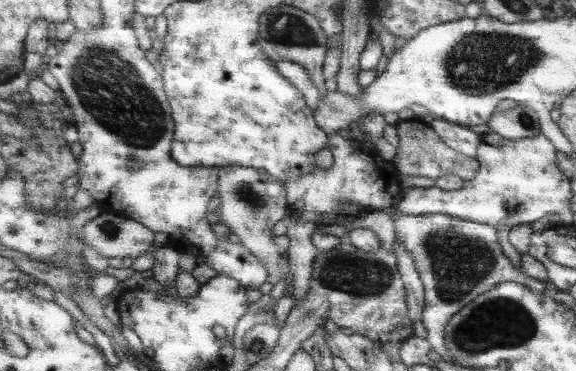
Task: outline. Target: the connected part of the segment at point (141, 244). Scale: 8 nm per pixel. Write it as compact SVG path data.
M103 212L91 220L81 234L85 246L91 246L107 258L139 258L155 248L153 230L117 212Z

